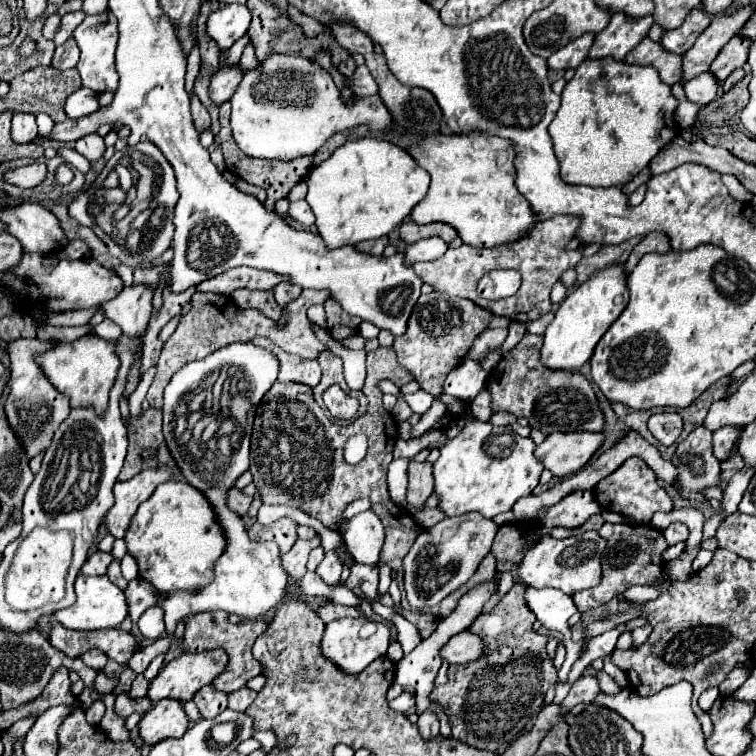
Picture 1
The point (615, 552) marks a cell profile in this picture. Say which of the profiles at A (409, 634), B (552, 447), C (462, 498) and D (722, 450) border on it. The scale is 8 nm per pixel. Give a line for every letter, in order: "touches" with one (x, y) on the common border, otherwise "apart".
A: apart
B: apart
C: apart
D: apart

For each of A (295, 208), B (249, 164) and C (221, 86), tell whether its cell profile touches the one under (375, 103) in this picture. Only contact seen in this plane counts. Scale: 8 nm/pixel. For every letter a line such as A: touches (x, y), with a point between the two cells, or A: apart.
A: apart
B: touches (260, 157)
C: touches (237, 85)

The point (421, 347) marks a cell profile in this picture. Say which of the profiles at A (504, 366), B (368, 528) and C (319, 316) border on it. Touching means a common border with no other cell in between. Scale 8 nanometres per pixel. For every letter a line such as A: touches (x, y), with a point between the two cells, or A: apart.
A: apart
B: apart
C: apart

